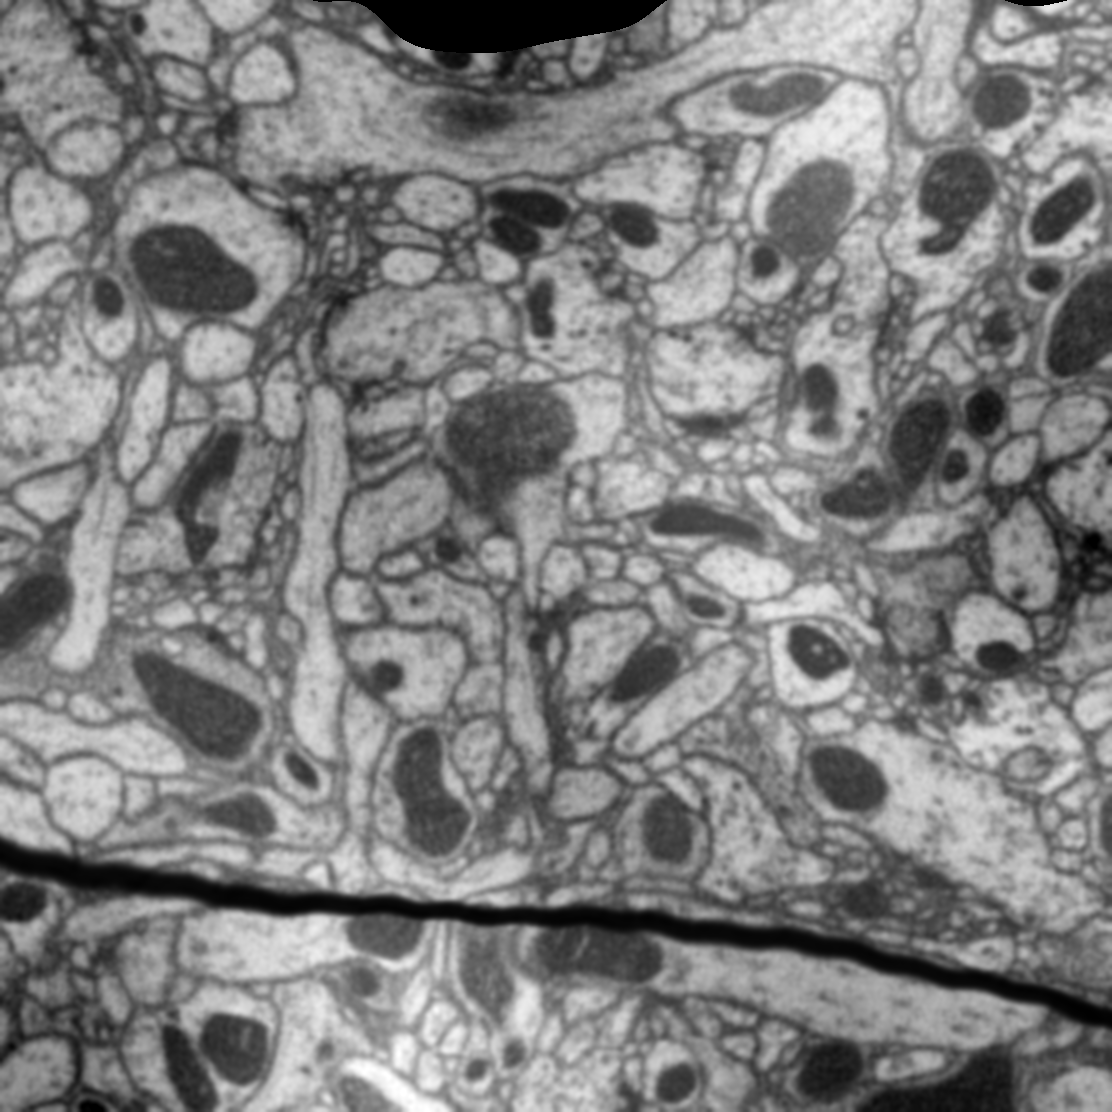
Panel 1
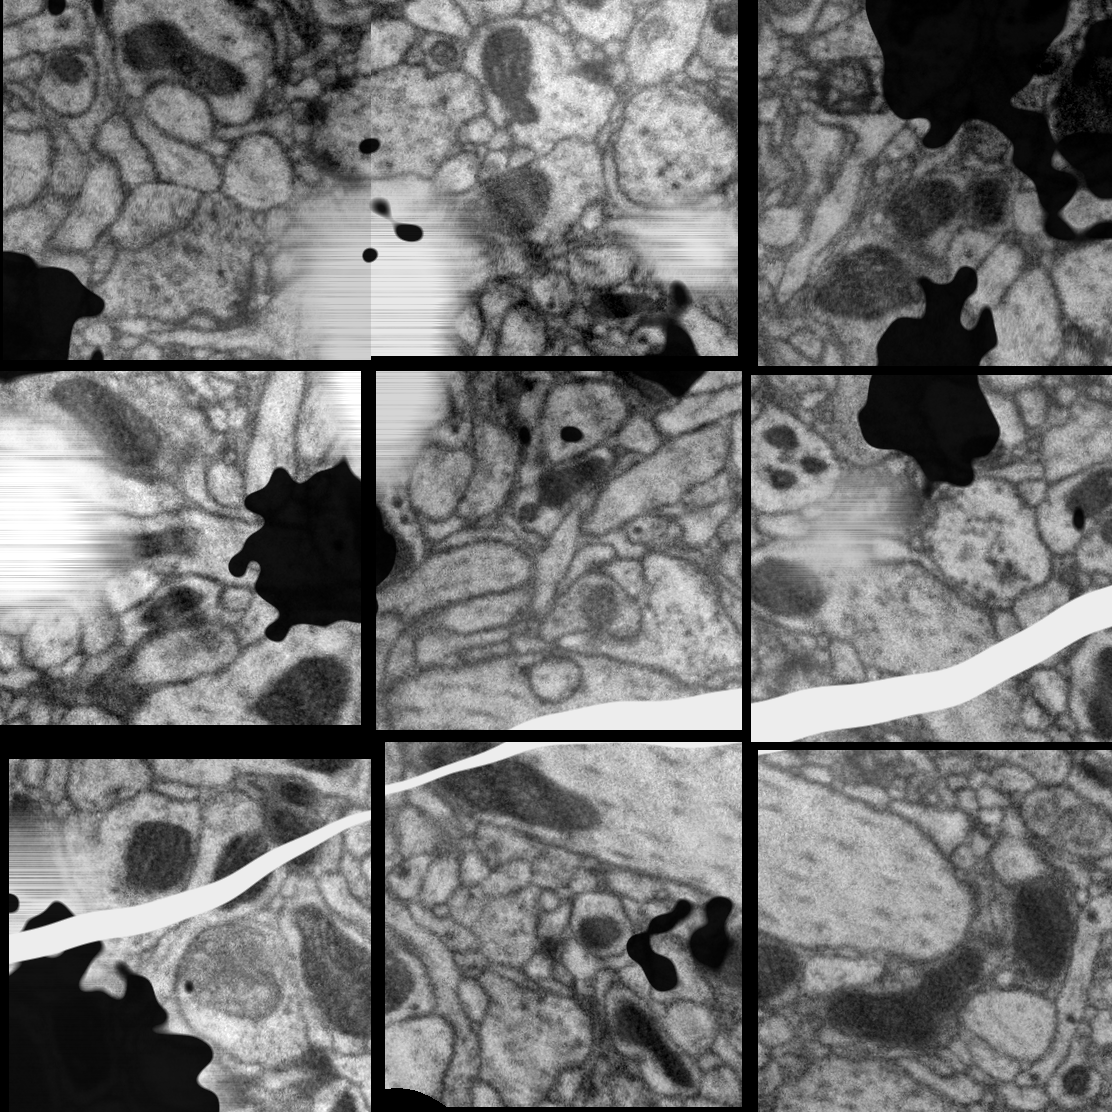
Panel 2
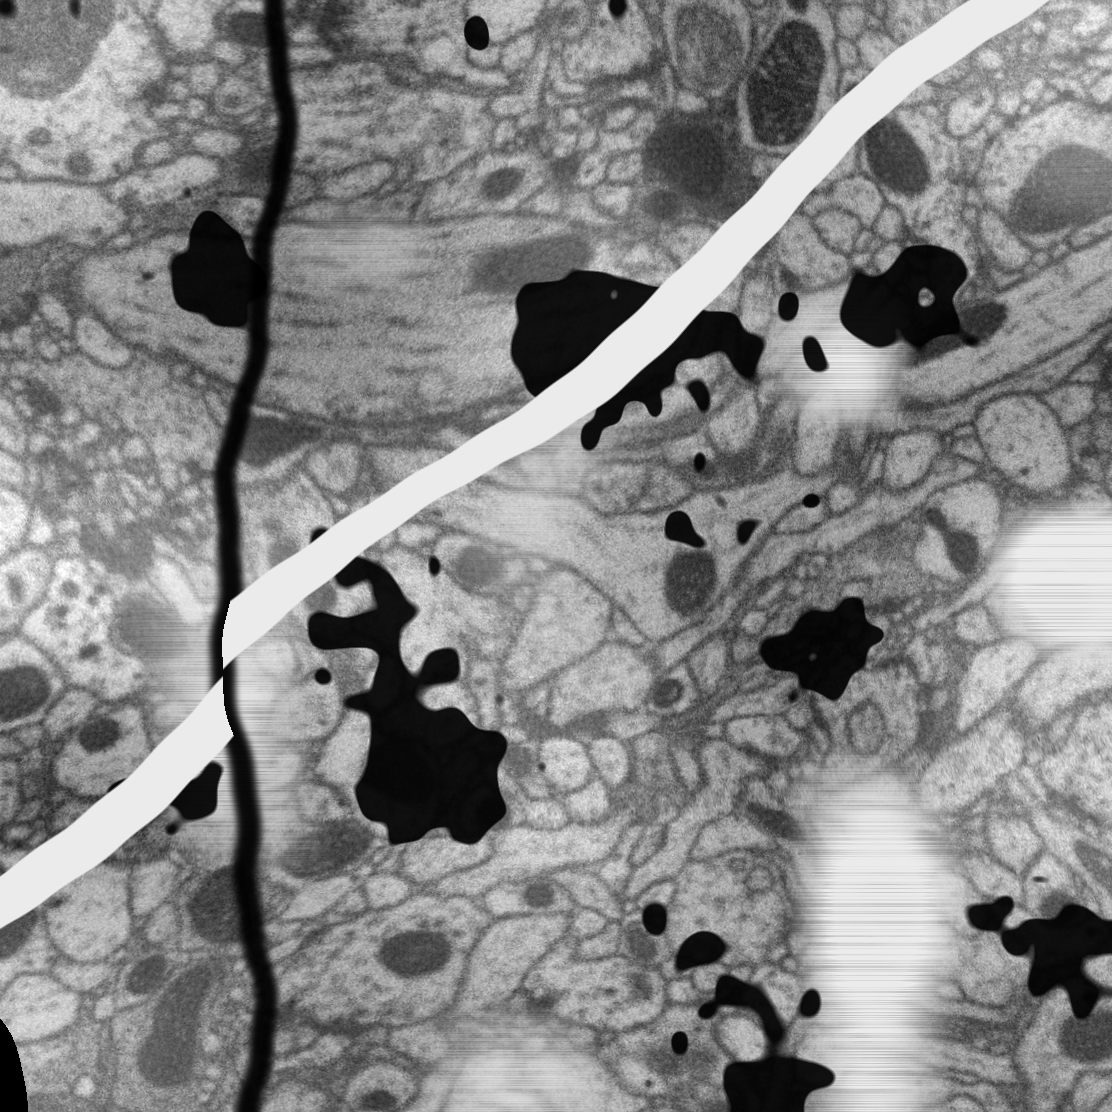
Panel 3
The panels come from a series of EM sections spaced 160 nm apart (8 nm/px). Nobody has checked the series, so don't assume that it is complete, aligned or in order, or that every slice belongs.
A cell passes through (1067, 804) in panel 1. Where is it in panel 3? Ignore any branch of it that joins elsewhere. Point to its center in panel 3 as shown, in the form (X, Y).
(7, 587)

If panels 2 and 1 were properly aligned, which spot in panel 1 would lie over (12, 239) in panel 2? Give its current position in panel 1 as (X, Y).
(57, 491)

